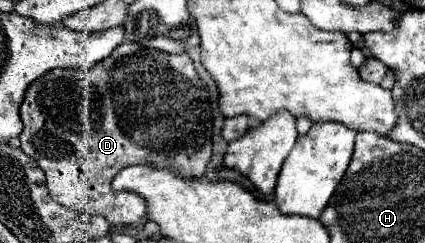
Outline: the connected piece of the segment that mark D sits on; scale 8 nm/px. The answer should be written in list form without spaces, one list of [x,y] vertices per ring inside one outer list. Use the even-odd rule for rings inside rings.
[[[130,42],[120,44],[114,52],[88,70],[54,68],[28,86],[20,106],[20,120],[24,124],[20,148],[44,170],[52,200],[78,214],[98,214],[112,226],[120,226],[140,222],[146,212],[140,196],[114,192],[110,186],[112,178],[132,164],[170,168],[188,178],[204,176],[206,164],[212,156],[212,112],[208,92],[204,90],[188,54],[166,56],[162,52],[138,48],[138,44]]]

